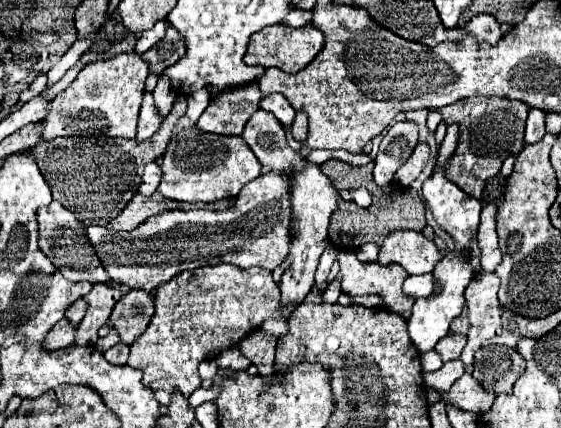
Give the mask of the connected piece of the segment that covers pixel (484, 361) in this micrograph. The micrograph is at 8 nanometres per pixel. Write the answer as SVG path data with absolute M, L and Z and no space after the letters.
M506 345L482 347L474 353L472 377L486 389L510 393L516 379L524 373L524 357Z

